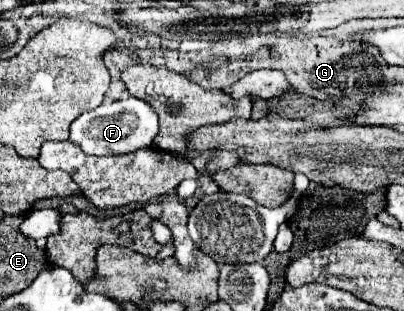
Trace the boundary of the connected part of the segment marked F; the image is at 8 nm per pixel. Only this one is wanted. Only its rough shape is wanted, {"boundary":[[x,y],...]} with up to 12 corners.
{"boundary":[[136,97],[106,99],[70,125],[90,155],[152,147],[158,113]]}

